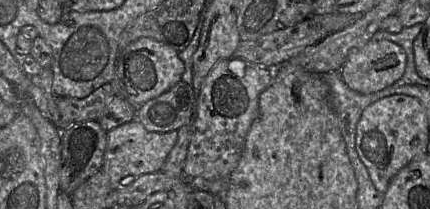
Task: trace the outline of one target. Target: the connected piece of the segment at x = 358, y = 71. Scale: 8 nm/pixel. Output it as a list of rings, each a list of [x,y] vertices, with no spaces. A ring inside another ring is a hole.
[[[370,39],[365,45],[351,49],[339,72],[350,89],[361,94],[370,94],[399,80],[404,74],[406,61],[406,53],[400,45],[388,40]]]

